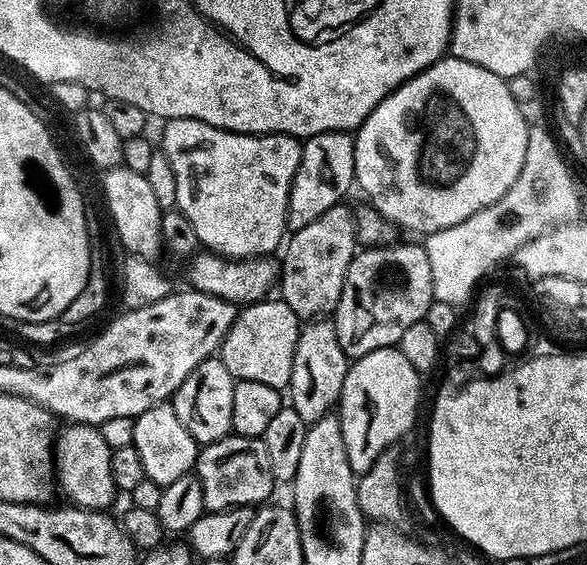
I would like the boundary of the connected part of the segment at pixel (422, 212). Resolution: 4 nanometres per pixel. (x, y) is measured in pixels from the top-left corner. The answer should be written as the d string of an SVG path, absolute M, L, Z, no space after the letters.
M452 54L437 60L431 66L427 66L419 74L415 74L407 82L403 82L371 114L362 122L360 128L356 129L353 145L355 146L355 184L366 196L368 203L376 208L384 220L398 229L406 228L409 232L421 232L428 234L439 230L447 230L448 227L461 223L465 218L470 218L484 207L499 202L499 198L510 190L519 170L523 165L523 154L526 153L527 136L530 121L525 121L522 105L517 103L516 98L511 94L506 77L491 74L491 70L483 70L483 66L475 66L475 62L463 62Z

